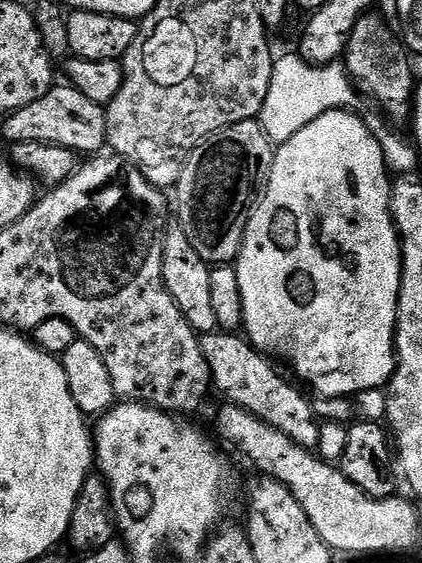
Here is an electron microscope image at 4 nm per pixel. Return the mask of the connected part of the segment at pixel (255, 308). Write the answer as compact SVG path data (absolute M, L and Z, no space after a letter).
M352 109L348 110L332 110L323 116L319 116L319 120L311 120L311 124L307 124L307 128L303 128L303 132L295 132L295 136L291 136L291 140L280 143L276 147L273 155L273 167L269 170L269 182L263 188L259 201L254 205L250 216L249 223L245 229L245 239L241 245L241 251L237 253L237 275L239 276L239 292L243 296L243 330L250 342L266 356L273 356L273 353L282 354L287 361L293 365L293 370L306 382L304 385L310 391L314 390L314 395L322 398L349 398L353 394L361 394L364 390L377 390L386 385L393 376L393 370L397 366L397 305L399 304L399 292L401 291L401 237L397 235L397 225L393 223L393 209L391 208L391 200L393 199L393 188L391 185L391 171L385 165L385 157L383 156L383 148L379 144L376 133L361 118L353 115Z

